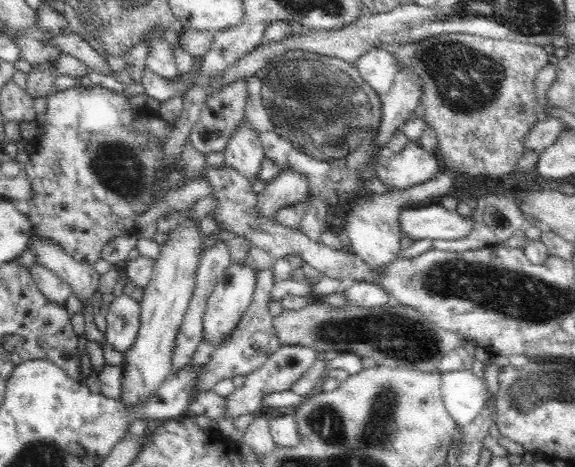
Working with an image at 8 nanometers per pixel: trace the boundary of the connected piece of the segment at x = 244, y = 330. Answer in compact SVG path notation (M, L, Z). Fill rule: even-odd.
M272 267L255 269L255 279L255 289L248 310L240 317L240 322L232 331L229 339L216 347L209 356L208 362L201 367L198 384L190 392L188 404L200 391L212 389L218 381L224 378L232 379L240 374L247 375L253 370L260 368L268 360L268 357L282 346L272 326L273 316L268 311L270 294L272 294L272 288L275 283Z

